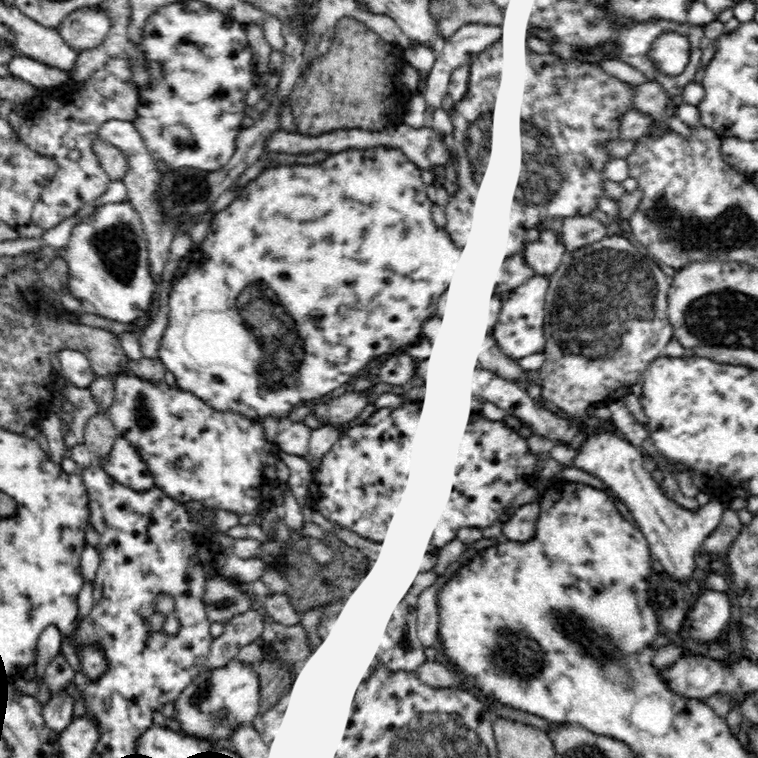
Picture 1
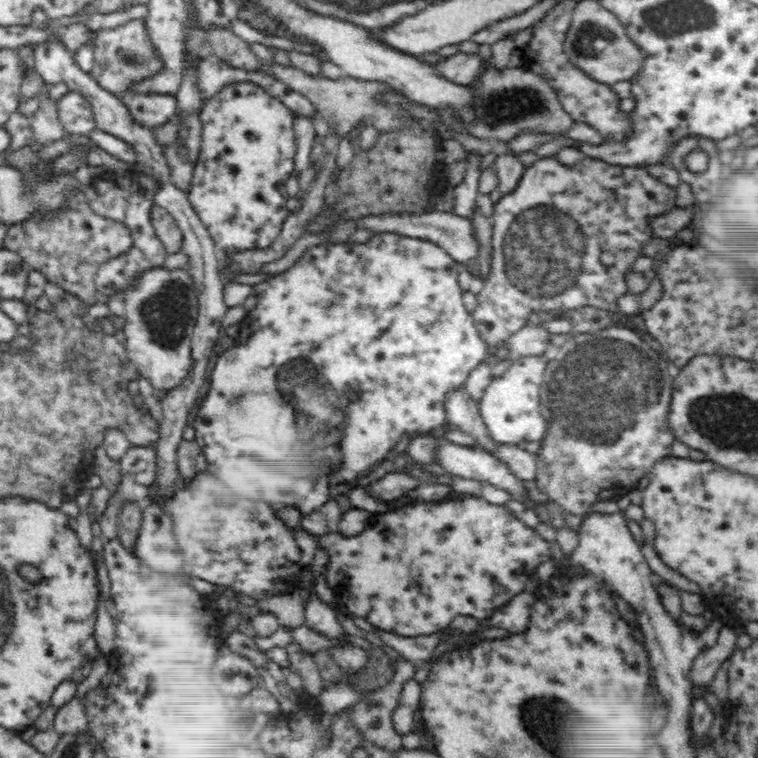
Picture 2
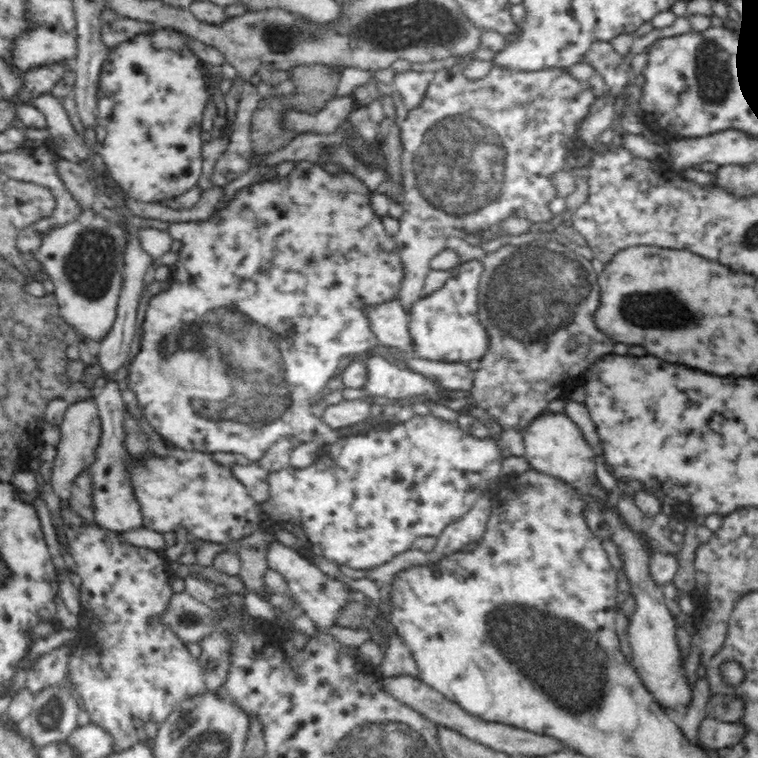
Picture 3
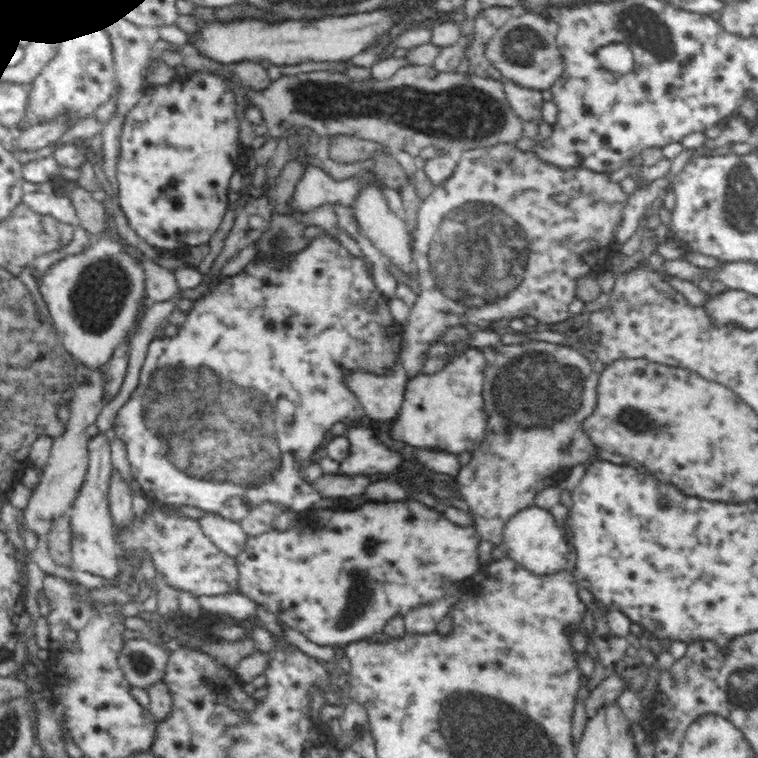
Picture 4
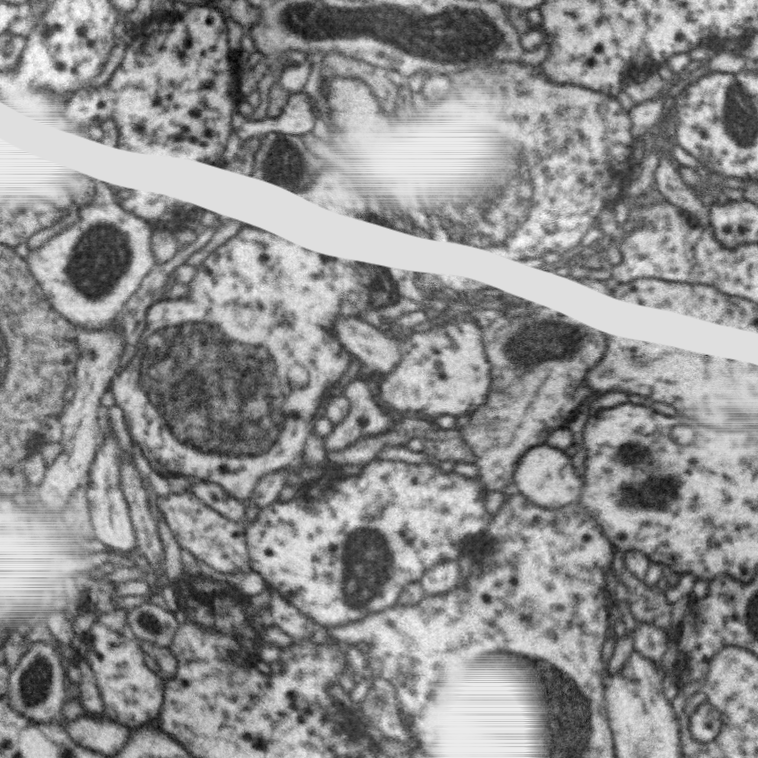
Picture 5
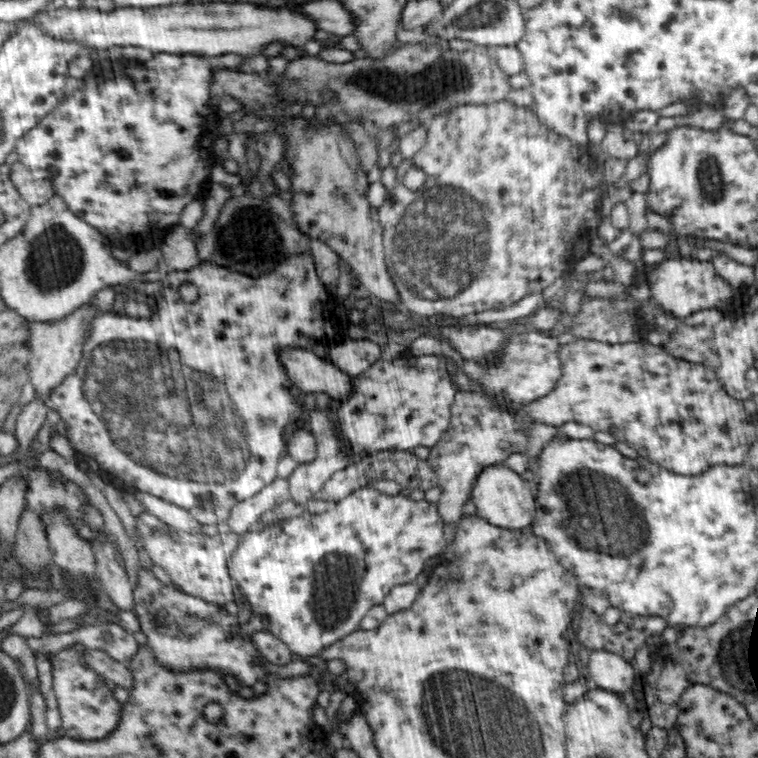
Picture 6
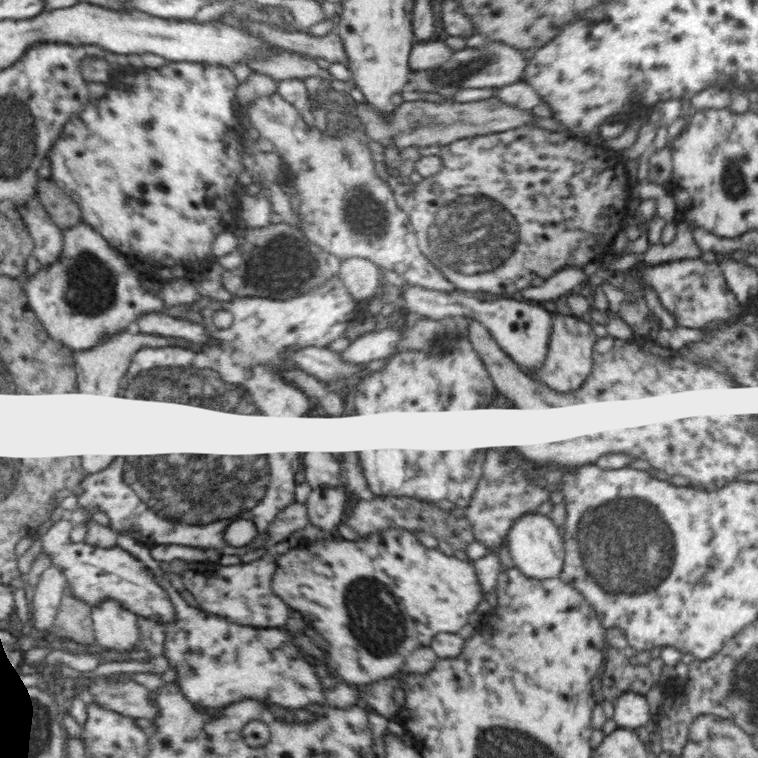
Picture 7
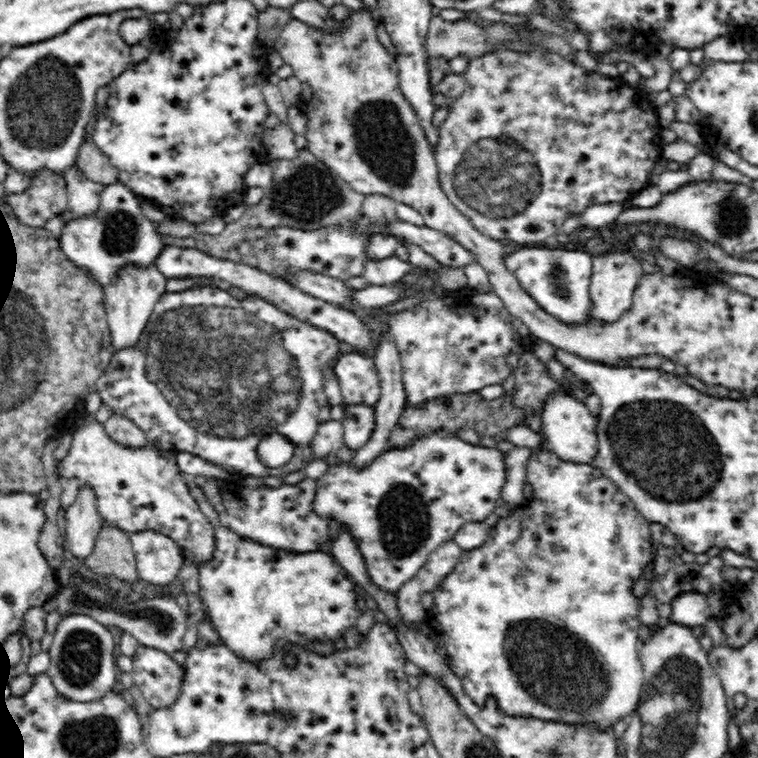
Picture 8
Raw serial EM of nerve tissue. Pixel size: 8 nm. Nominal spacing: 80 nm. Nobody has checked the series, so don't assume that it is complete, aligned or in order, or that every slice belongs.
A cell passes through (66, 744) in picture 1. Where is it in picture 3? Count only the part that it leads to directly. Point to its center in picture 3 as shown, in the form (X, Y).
(91, 743)

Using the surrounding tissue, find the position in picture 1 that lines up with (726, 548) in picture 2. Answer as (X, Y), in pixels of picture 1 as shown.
(718, 434)

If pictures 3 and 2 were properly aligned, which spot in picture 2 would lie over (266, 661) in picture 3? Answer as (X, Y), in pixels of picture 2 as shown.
(294, 719)

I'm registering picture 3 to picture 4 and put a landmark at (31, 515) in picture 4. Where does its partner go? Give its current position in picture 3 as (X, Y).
(52, 482)

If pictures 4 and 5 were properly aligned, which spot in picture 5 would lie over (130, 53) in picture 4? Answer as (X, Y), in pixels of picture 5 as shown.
(124, 0)

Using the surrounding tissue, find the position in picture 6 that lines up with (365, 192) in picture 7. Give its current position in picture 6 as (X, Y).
(344, 171)

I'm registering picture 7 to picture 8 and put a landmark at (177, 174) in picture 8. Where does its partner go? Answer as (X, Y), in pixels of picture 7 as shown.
(146, 228)

